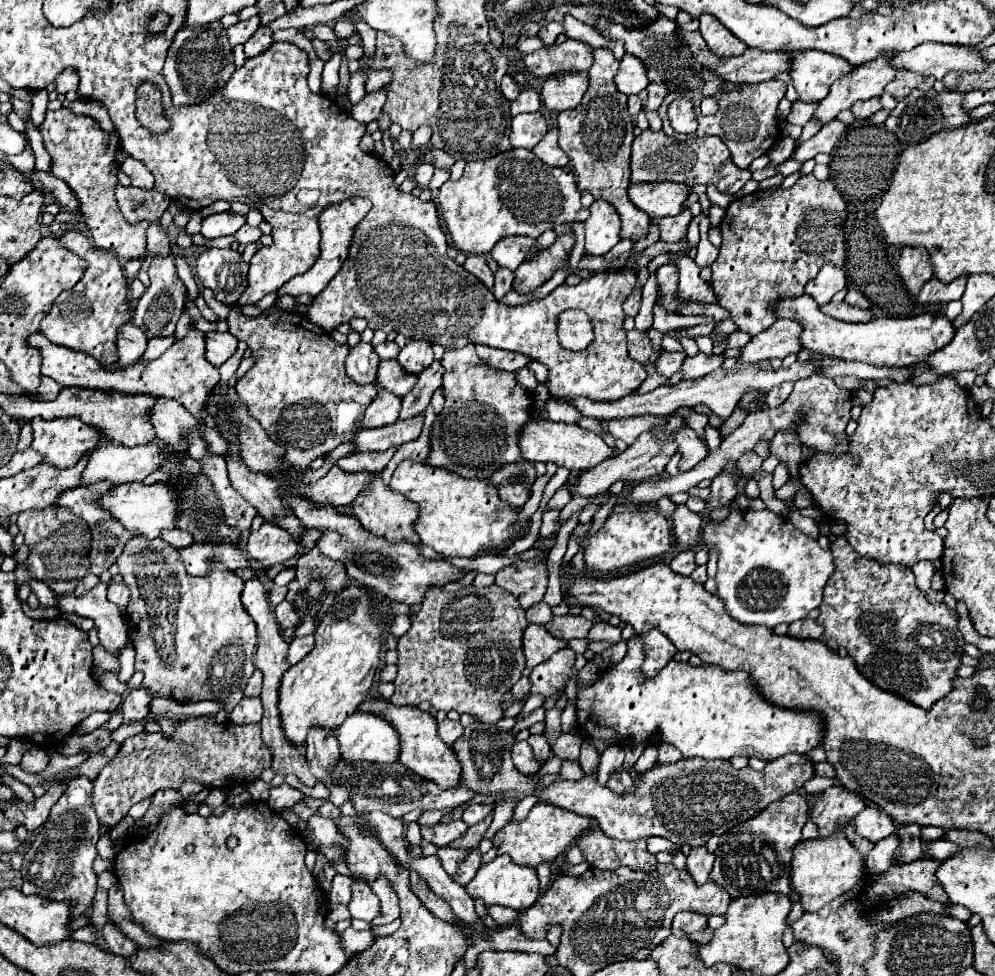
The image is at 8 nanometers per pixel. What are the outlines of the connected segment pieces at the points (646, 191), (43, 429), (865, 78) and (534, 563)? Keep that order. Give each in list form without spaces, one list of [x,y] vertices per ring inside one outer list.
[[[629,183],[631,203],[649,217],[677,215],[683,209],[687,187],[679,183]]]
[[[35,419],[31,425],[31,449],[43,455],[43,463],[51,463],[51,467],[59,469],[75,465],[99,441],[97,429],[81,419]]]
[[[883,55],[881,59],[855,67],[849,75],[835,81],[829,95],[819,101],[815,119],[825,125],[833,121],[841,111],[849,109],[855,101],[879,97],[885,85],[895,77],[895,69],[889,65],[889,61],[891,57]]]
[[[545,557],[537,559],[519,559],[517,563],[503,567],[495,583],[503,587],[507,593],[515,595],[523,609],[529,609],[531,605],[539,603],[547,589],[547,563]]]

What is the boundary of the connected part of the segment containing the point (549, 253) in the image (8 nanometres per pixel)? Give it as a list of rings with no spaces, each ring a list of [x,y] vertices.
[[[573,233],[559,235],[551,247],[543,249],[539,255],[535,255],[519,265],[519,269],[515,271],[513,289],[517,293],[529,293],[541,286],[543,281],[551,279],[553,273],[563,267],[563,259],[573,249],[573,245],[575,245]]]

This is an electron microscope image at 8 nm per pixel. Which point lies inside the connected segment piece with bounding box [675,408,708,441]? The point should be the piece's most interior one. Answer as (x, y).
(696, 421)

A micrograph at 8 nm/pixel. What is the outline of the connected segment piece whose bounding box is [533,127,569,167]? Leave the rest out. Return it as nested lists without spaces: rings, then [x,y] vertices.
[[[549,129],[547,135],[533,147],[533,153],[547,165],[551,167],[567,167],[569,165],[569,157],[561,151],[561,147],[557,145],[557,129]]]

